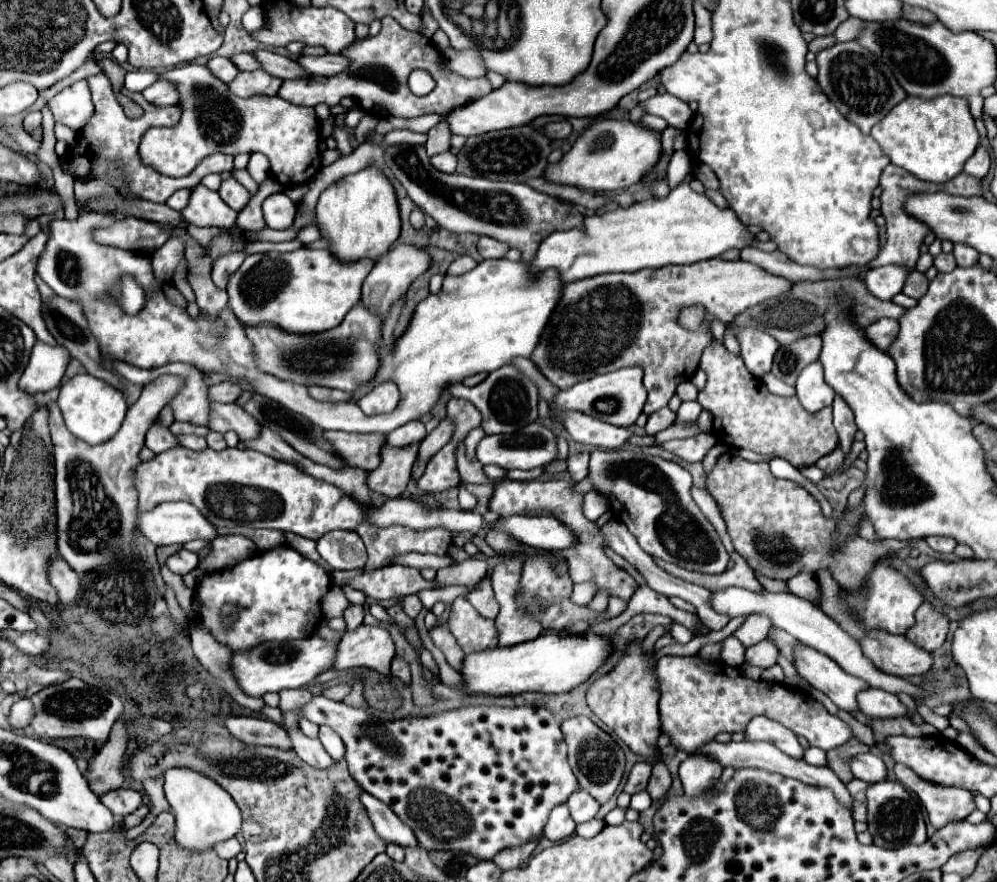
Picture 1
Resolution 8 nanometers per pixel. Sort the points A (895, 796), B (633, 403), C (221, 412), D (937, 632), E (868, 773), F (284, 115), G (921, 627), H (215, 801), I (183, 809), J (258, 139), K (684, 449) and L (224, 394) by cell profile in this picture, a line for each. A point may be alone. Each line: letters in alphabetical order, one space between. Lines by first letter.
A
B
C
D G
E
F J
H I
K
L

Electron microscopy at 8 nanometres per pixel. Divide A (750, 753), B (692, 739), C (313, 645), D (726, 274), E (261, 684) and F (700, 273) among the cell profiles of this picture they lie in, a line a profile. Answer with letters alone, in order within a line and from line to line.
A
B
C E
D F

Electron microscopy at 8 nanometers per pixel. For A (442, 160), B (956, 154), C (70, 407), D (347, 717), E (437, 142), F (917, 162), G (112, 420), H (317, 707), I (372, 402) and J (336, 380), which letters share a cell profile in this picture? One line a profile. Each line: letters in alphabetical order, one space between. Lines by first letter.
A
B F
C G
D H
E
I
J

